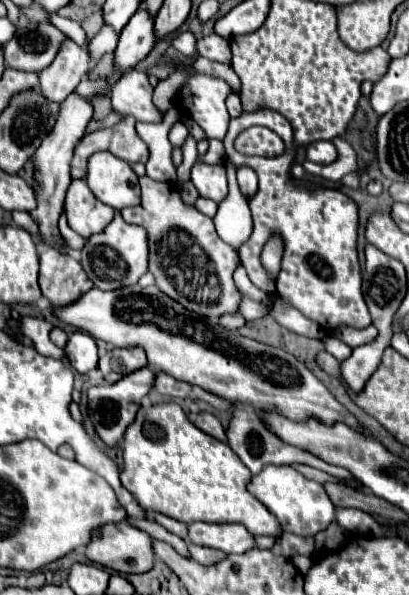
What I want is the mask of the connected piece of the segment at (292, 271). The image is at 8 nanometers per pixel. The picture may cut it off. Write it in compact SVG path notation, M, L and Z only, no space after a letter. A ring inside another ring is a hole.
M254 111L242 113L240 117L230 121L228 133L224 137L226 157L236 165L248 165L258 175L258 191L250 197L248 205L252 211L254 231L252 237L244 243L246 249L262 249L268 241L270 233L278 233L284 239L284 257L282 269L276 277L276 293L280 299L298 309L304 317L314 319L324 331L334 331L340 323L350 327L368 327L372 323L368 307L362 297L362 275L356 253L356 237L358 237L358 207L356 203L336 189L314 189L306 191L292 183L290 167L296 157L294 133L288 121L276 111ZM250 125L264 125L284 137L286 153L278 157L250 157L242 155L234 149L234 139L240 131Z

